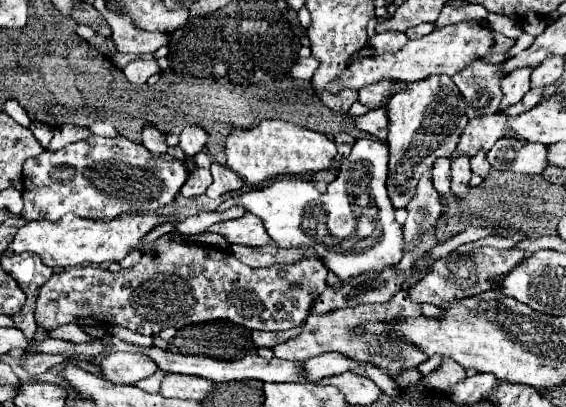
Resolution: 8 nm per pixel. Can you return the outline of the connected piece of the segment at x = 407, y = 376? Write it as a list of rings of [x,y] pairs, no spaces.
[[[412,368],[412,370],[400,370],[400,374],[396,374],[394,382],[398,384],[398,388],[406,388],[410,384],[416,384],[420,380],[420,370]]]

